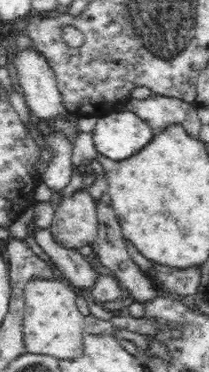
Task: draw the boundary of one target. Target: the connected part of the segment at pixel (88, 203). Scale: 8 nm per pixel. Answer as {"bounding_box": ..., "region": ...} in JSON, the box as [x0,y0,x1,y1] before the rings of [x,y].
{"bounding_box":[50,188,99,248],"region":[[[81,188],[55,207],[50,232],[58,244],[68,248],[93,245],[99,231],[97,203]]]}

